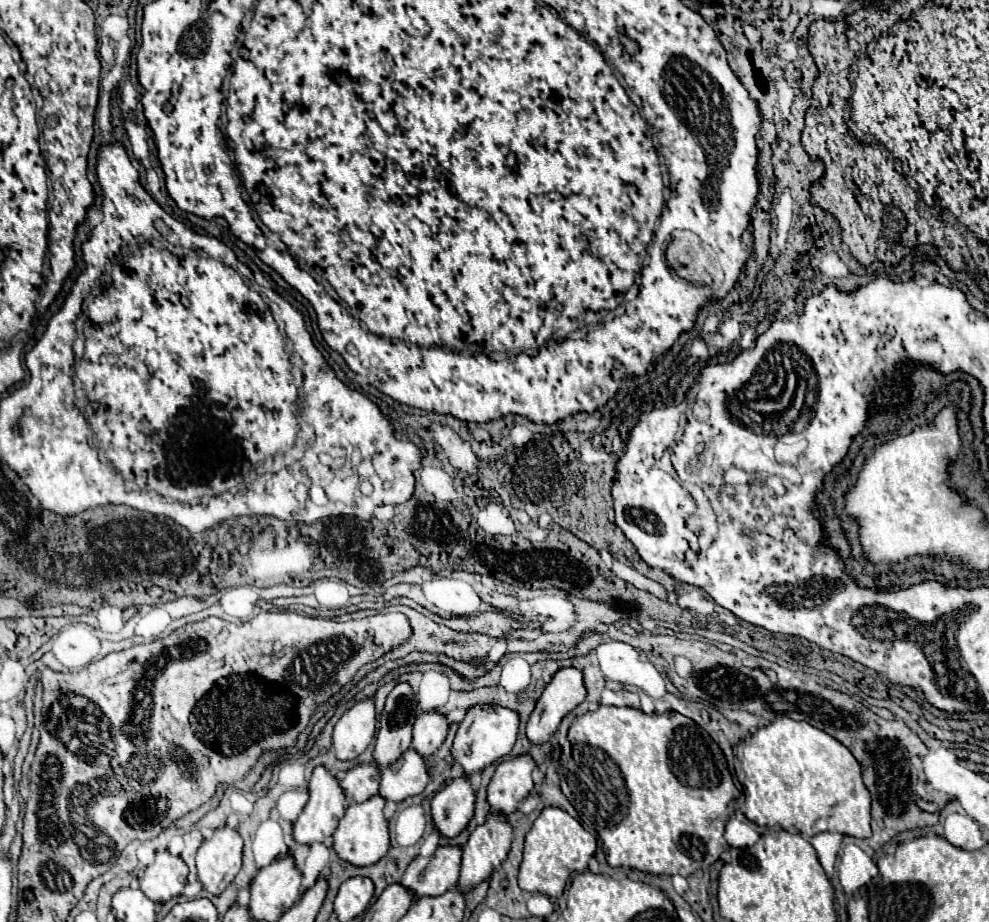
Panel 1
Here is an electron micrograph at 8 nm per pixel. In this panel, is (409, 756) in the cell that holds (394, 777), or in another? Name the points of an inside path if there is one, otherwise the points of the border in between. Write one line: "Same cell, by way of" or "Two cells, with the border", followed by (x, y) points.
Same cell, by way of (400, 778)

